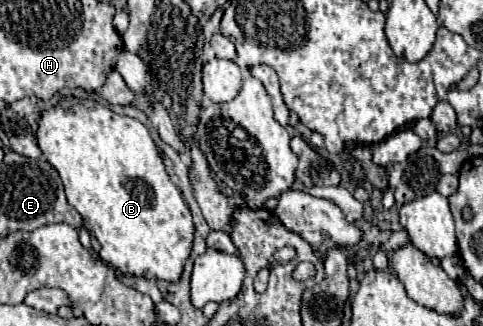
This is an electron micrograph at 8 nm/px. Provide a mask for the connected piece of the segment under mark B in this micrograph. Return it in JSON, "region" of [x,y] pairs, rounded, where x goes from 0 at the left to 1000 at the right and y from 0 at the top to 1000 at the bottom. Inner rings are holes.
{"region":[[[170,304],[145,328],[108,328],[83,353],[75,439],[95,475],[99,500],[120,525],[141,623],[170,660],[174,696],[186,709],[190,764],[253,844],[323,850],[369,862],[381,801],[398,764],[402,684],[377,592],[352,555],[327,451],[319,445],[306,396],[261,353],[228,340],[219,322]]]}

